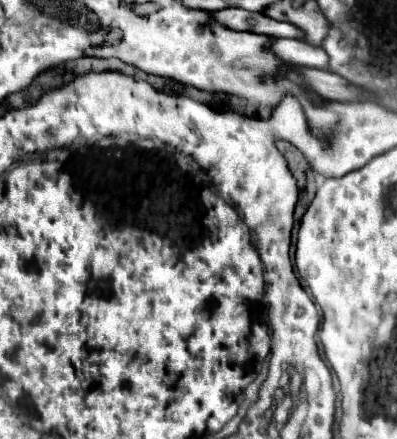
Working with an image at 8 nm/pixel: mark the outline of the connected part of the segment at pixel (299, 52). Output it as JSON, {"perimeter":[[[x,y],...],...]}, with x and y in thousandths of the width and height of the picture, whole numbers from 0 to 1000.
{"perimeter":[[[695,87],[685,109],[705,132],[741,150],[801,155],[826,159],[826,123],[806,105],[786,105],[771,91],[730,91],[730,87]]]}

